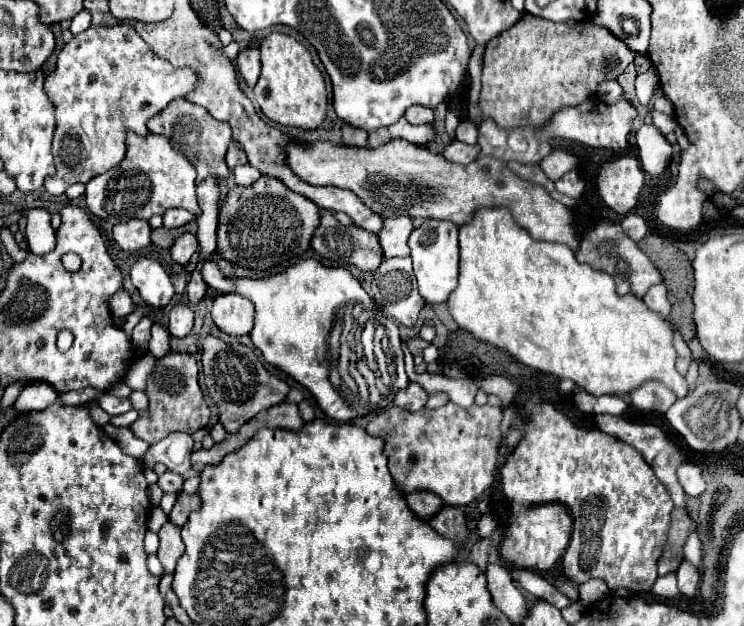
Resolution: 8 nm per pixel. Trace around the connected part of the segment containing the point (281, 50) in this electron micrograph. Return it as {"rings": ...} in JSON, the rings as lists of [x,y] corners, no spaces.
{"rings":[[[273,32],[261,40],[261,76],[253,88],[265,118],[281,126],[315,130],[325,120],[327,90],[323,74],[311,60],[309,50],[295,38]]]}

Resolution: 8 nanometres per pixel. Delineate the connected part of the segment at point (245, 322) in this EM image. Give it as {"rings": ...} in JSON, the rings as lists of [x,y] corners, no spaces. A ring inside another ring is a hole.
{"rings":[[[217,294],[213,298],[211,318],[225,334],[249,334],[253,328],[253,302],[241,294]]]}

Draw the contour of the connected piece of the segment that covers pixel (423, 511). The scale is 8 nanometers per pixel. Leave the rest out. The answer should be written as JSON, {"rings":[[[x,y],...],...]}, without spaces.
{"rings":[[[433,492],[409,494],[409,496],[405,496],[405,500],[407,500],[409,508],[415,512],[415,516],[421,520],[431,520],[443,508],[443,500]]]}

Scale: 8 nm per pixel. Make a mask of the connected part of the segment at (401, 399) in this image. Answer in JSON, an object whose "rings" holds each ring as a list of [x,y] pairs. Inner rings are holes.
{"rings":[[[409,382],[409,386],[407,386],[405,390],[399,390],[399,392],[395,394],[393,404],[399,406],[399,408],[405,408],[405,410],[415,412],[415,410],[421,410],[421,408],[425,406],[427,396],[429,396],[429,394],[427,394],[419,384]]]}

